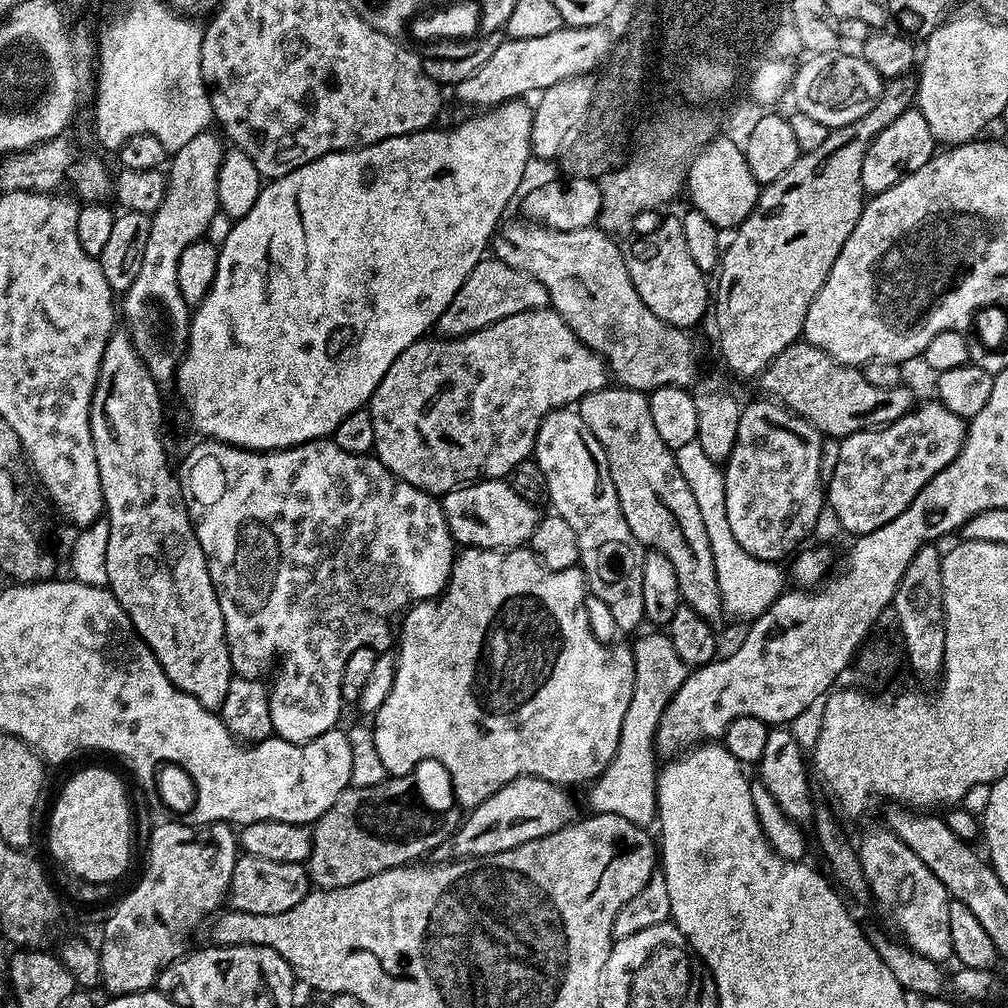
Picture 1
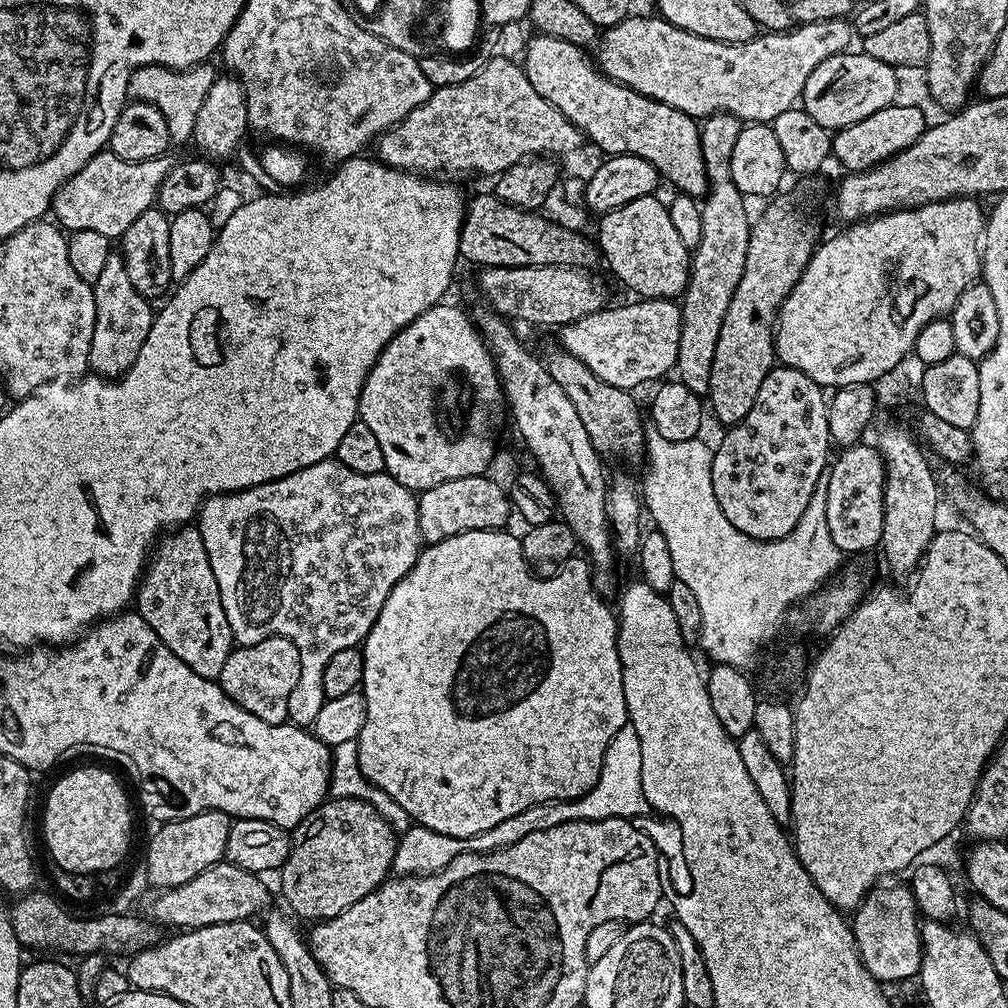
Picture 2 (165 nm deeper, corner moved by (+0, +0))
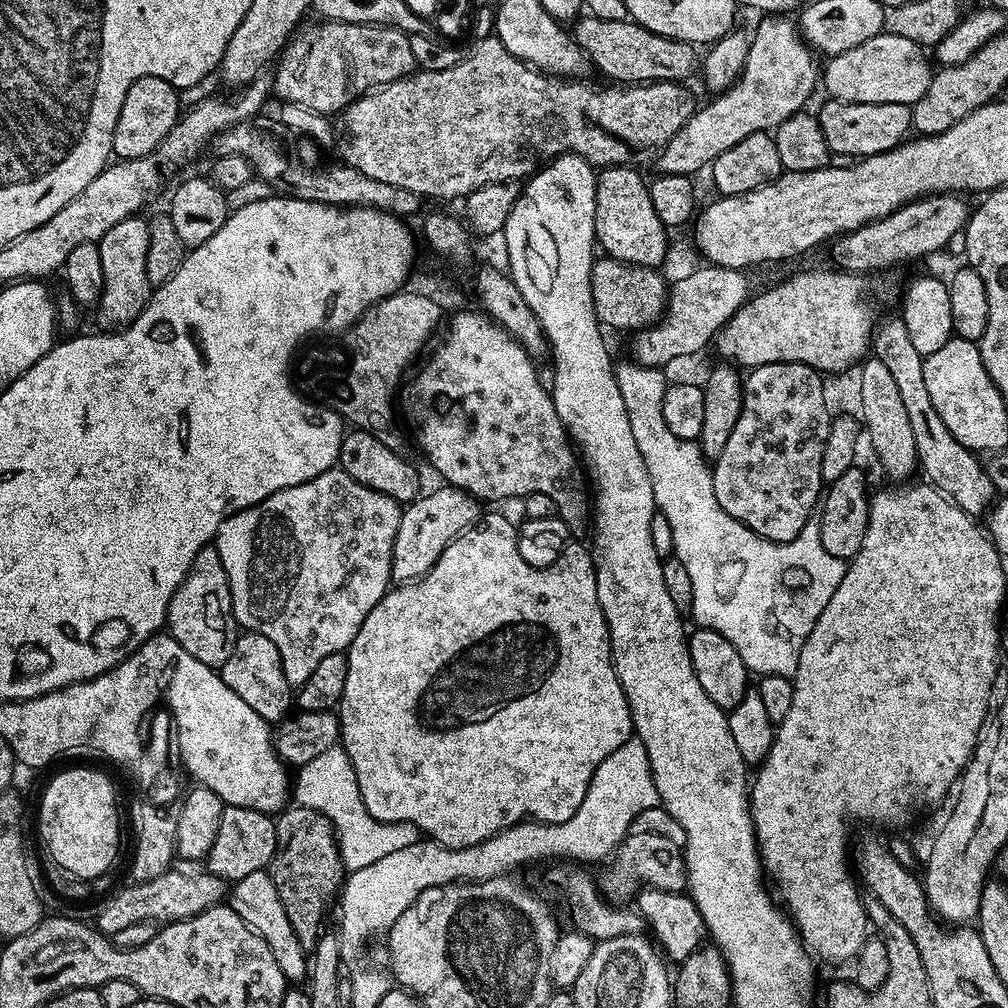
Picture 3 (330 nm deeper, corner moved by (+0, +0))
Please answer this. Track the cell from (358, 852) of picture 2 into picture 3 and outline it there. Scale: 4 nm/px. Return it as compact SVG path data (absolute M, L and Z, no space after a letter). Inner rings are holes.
M288 806L275 817L275 822L274 858L266 870L278 889L278 898L282 898L282 907L286 909L286 918L290 918L290 926L294 926L294 934L298 934L298 942L302 942L305 950L312 950L325 927L324 915L341 891L346 869L340 861L332 824L318 814L318 810Z

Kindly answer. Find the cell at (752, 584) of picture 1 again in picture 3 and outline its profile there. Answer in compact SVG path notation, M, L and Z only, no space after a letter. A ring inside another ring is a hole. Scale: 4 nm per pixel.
M627 363L615 365L618 390L622 390L622 402L626 402L626 414L630 418L630 430L634 430L634 442L638 442L638 450L642 450L642 462L646 462L646 470L650 474L650 486L654 490L654 502L659 515L670 522L672 551L682 566L686 566L690 582L694 585L691 619L696 619L695 623L701 628L722 634L722 638L726 638L726 642L738 650L749 673L757 677L795 677L798 654L802 654L802 646L806 638L810 638L810 630L814 630L818 614L822 614L822 610L826 610L826 602L834 598L834 590L838 590L838 582L842 582L844 577L845 561L834 558L834 554L822 546L819 519L808 520L806 526L802 526L798 538L785 544L775 544L772 540L763 540L754 530L730 518L730 514L718 506L718 498L714 498L712 470L699 443L670 434L666 418L662 418L662 398L669 385L669 381L664 380L665 373L644 364Z

